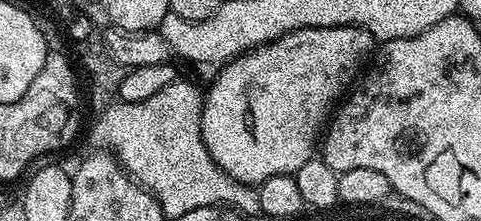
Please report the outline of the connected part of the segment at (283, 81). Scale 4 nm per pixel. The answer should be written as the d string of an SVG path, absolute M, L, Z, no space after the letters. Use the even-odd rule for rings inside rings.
M361 26L299 28L295 32L287 32L283 36L279 36L275 41L269 42L265 46L256 46L253 50L248 50L246 54L241 54L238 58L233 58L231 61L224 63L218 69L221 71L218 72L217 79L210 84L209 90L207 86L203 94L203 105L201 107L202 138L207 152L210 153L211 158L219 169L222 169L235 182L239 182L247 187L258 187L262 182L271 180L275 176L283 176L284 174L296 175L297 170L303 168L303 164L307 164L307 160L311 160L318 153L319 139L322 137L335 107L342 101L346 91L354 85L355 79L362 73L366 63L370 61L374 50L374 38Z

